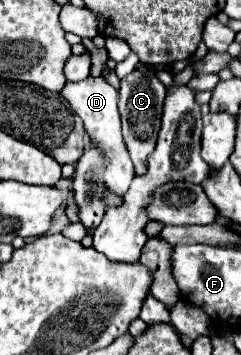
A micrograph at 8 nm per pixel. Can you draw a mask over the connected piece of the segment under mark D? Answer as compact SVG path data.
M88 76L86 80L80 80L80 82L66 82L60 94L70 102L72 110L82 118L88 138L102 152L106 186L120 196L126 194L126 188L130 186L130 180L134 178L134 166L132 166L130 154L126 152L126 144L122 138L122 120L120 120L120 112L118 112L118 92L104 78Z

